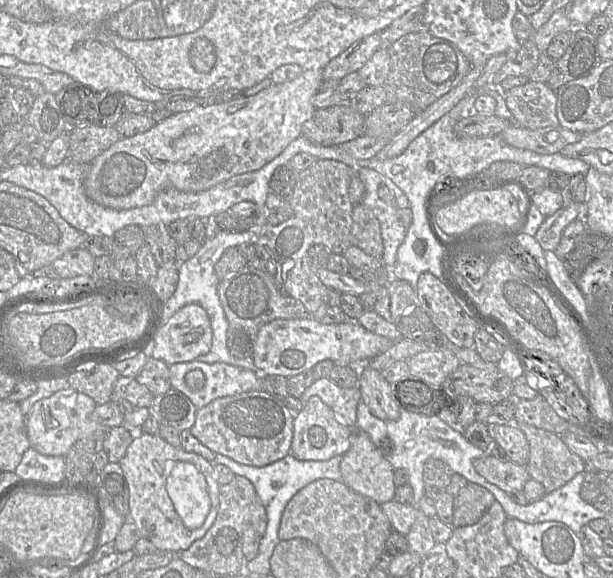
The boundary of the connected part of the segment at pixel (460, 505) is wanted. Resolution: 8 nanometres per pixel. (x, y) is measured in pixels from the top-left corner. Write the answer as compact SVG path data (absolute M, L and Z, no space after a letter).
M468 482L454 496L452 527L470 526L477 523L494 501L494 496L485 487Z

